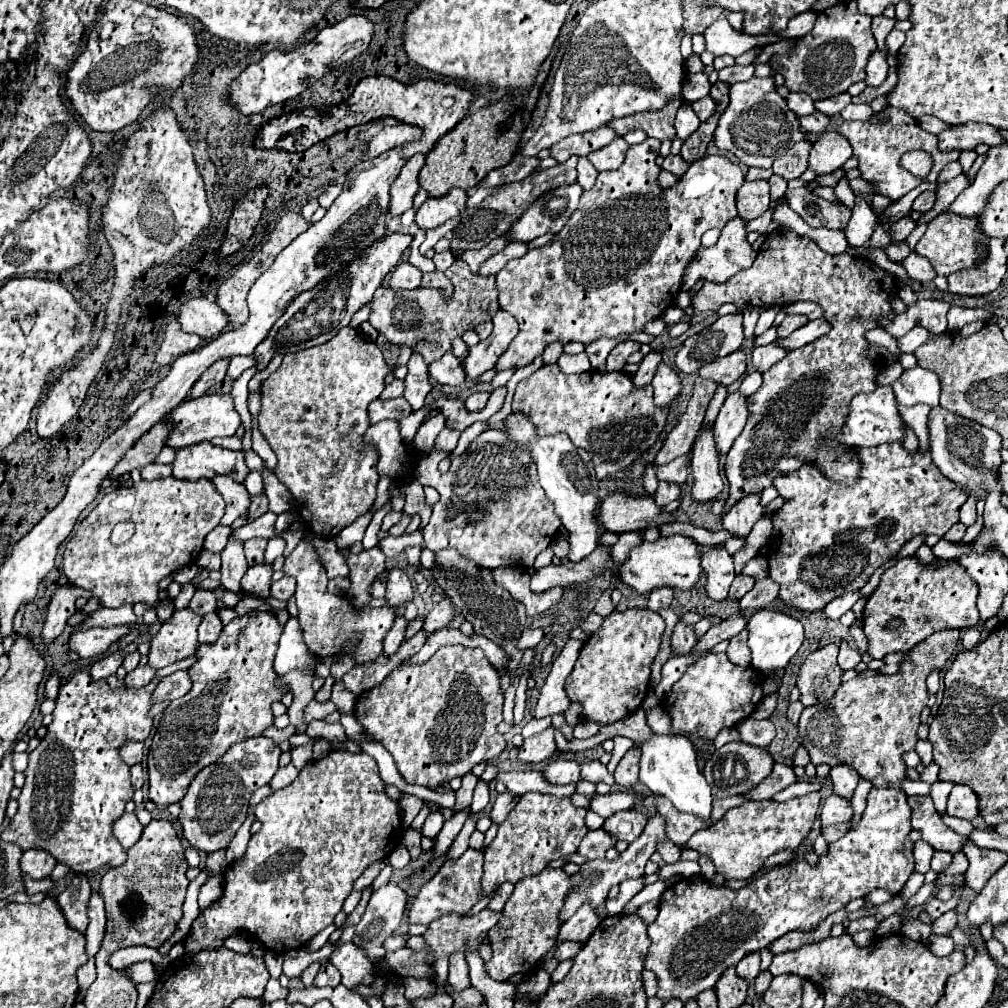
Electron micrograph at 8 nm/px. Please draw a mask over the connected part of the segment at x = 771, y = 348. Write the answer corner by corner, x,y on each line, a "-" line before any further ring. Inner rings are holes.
769,344
769,346
761,346
761,348
755,348
751,352
751,366
753,370
757,372
767,372
773,364
777,364
779,360
783,360
787,354
787,350
775,346
775,344

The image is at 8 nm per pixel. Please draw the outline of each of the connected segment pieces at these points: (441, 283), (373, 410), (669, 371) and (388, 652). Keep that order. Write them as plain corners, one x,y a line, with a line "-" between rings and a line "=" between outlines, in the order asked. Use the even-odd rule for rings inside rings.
427,272
427,274
423,274
423,278
421,278
421,286
431,286
431,288
441,288
443,292
445,292
445,296
449,296
451,294
451,282
447,280
447,276
443,274
443,272
=
377,398
373,404
369,404
369,420
371,420
371,424
387,419
400,421
411,412
411,406
409,406
409,402
405,398
393,398
393,400
=
661,364
657,368
657,374
651,384
655,390
655,406
659,408
671,408
681,396
681,380
677,372
667,364
=
397,616
397,620
395,620
393,628
389,630
389,634
385,636
385,640
383,642
383,651
387,658
391,658
391,656
399,650
401,642
403,642
403,632
405,632
405,626
407,626
407,620
405,620
405,618
401,618
401,616

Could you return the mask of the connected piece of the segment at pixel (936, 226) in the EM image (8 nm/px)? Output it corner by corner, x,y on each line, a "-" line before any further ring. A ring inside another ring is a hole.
941,212
937,218
933,218
927,224
927,230
920,239
920,244
915,247
915,252
921,256
925,256
937,274
949,276
957,270
963,268
971,268
977,260
977,250
975,250
975,242
977,242
977,220
975,218
963,218
963,216
955,216
949,212

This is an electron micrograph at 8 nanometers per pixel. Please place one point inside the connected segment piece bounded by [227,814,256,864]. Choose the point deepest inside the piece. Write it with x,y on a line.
238,845

